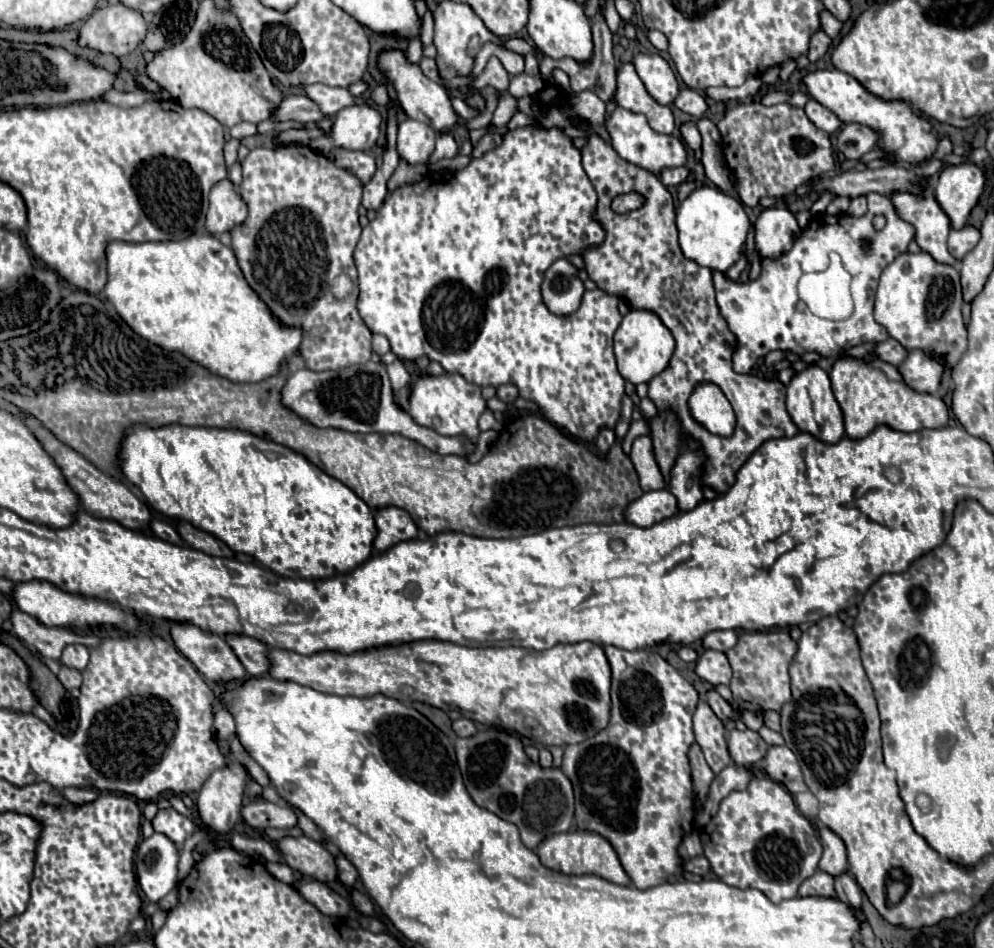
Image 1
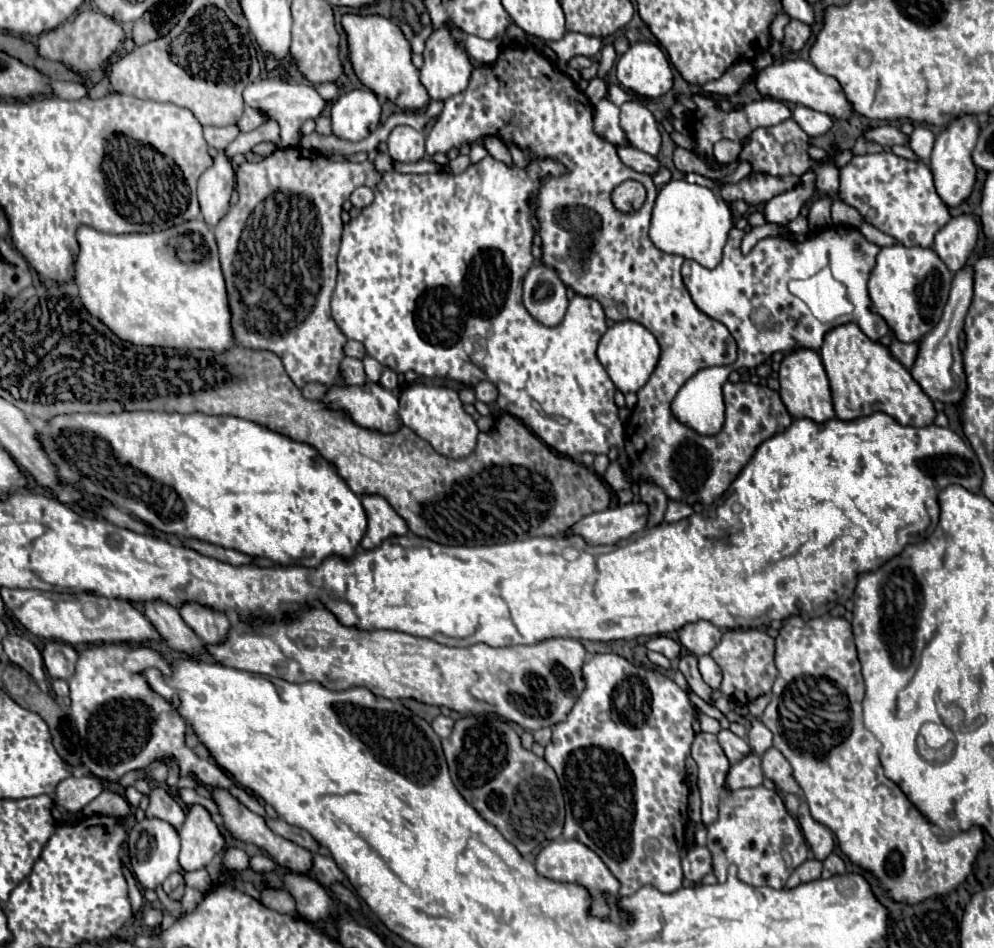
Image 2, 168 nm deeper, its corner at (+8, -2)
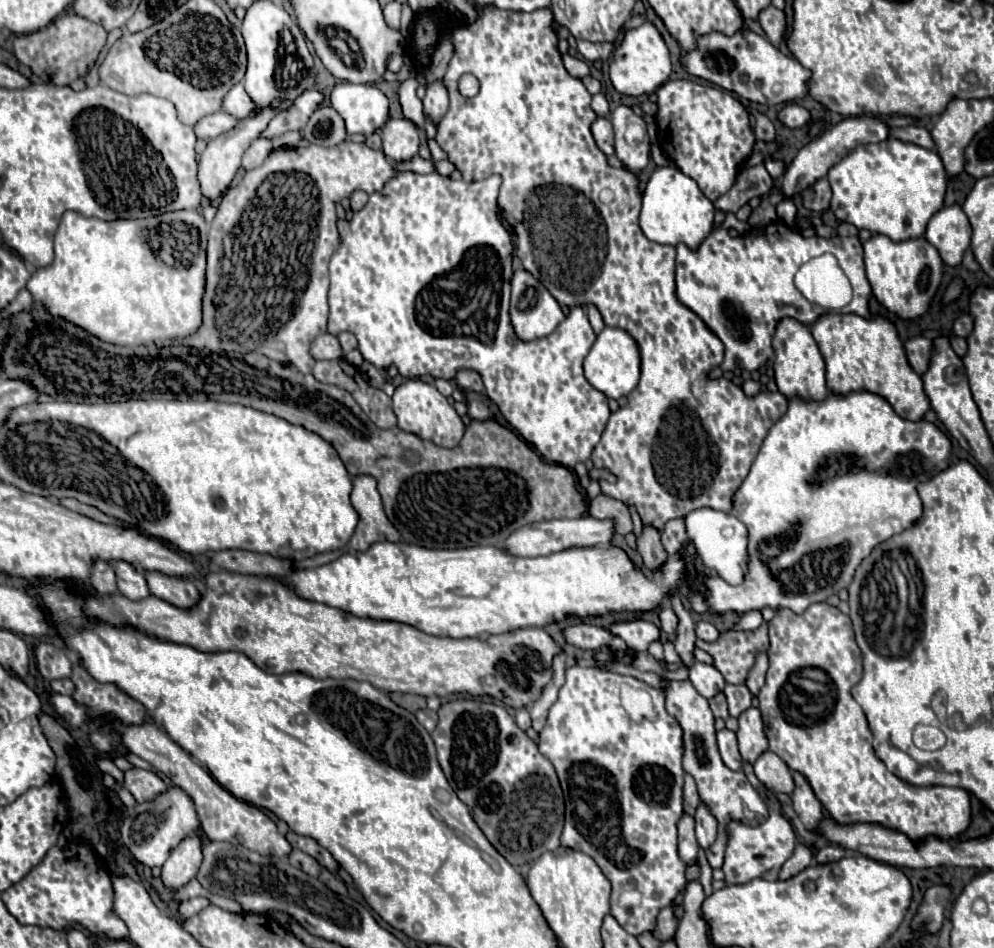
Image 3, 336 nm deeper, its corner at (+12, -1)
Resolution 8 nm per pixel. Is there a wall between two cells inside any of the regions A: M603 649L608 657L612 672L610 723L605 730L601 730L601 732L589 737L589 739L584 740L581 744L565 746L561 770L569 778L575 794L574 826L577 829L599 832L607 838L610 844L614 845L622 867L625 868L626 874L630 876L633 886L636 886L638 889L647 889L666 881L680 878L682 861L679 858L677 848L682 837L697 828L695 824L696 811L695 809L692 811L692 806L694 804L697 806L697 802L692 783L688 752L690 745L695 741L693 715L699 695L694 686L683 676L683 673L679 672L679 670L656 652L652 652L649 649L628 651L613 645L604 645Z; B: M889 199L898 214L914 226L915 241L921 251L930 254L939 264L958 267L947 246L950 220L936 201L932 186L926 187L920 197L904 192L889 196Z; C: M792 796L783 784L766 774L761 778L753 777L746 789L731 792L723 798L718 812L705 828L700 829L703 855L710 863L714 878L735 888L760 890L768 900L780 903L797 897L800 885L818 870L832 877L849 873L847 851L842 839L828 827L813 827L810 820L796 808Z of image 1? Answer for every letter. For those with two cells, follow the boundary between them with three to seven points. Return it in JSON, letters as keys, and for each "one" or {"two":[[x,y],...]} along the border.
{"A":"one","B":"one","C":{"two":[[818,828],[817,832],[822,846],[821,858],[817,864],[818,869]]}}

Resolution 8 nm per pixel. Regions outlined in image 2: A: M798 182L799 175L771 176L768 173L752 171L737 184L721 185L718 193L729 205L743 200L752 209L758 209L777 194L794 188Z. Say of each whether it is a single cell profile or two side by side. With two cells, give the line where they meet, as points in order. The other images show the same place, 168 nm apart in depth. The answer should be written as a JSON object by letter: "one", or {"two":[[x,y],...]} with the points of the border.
{"A":"one"}

